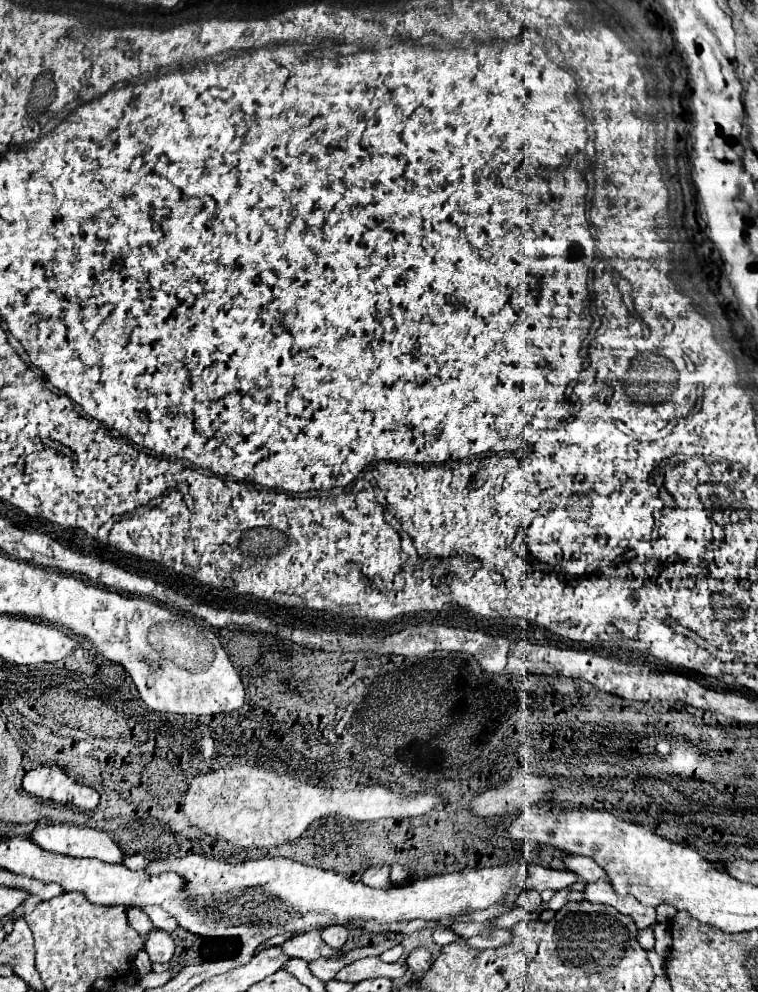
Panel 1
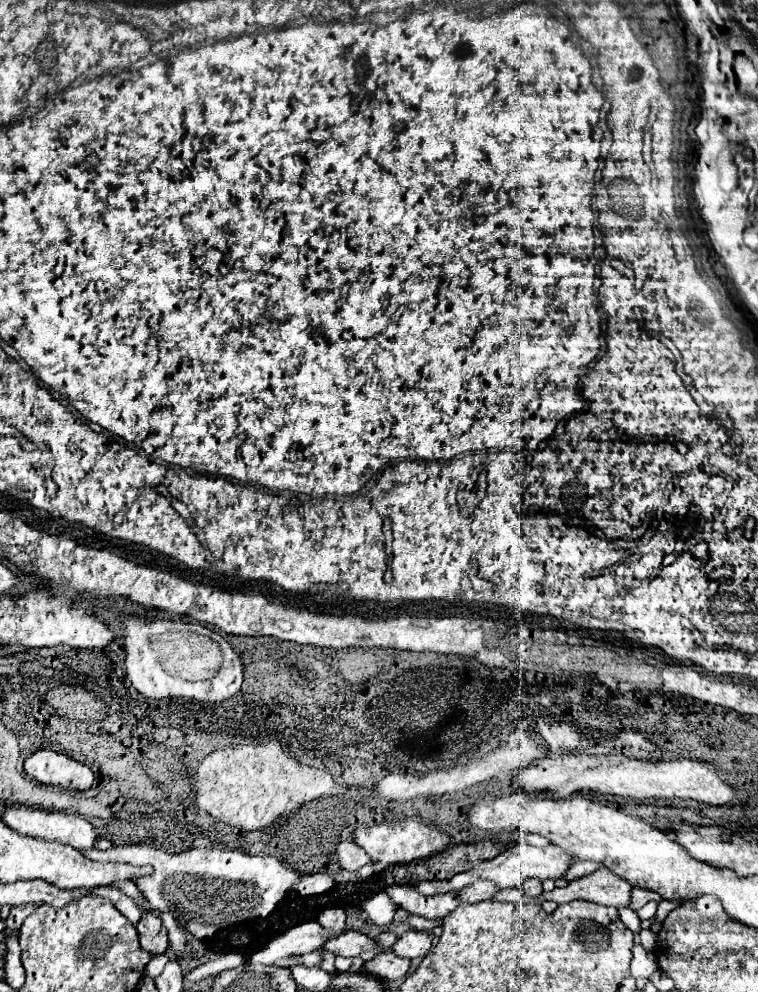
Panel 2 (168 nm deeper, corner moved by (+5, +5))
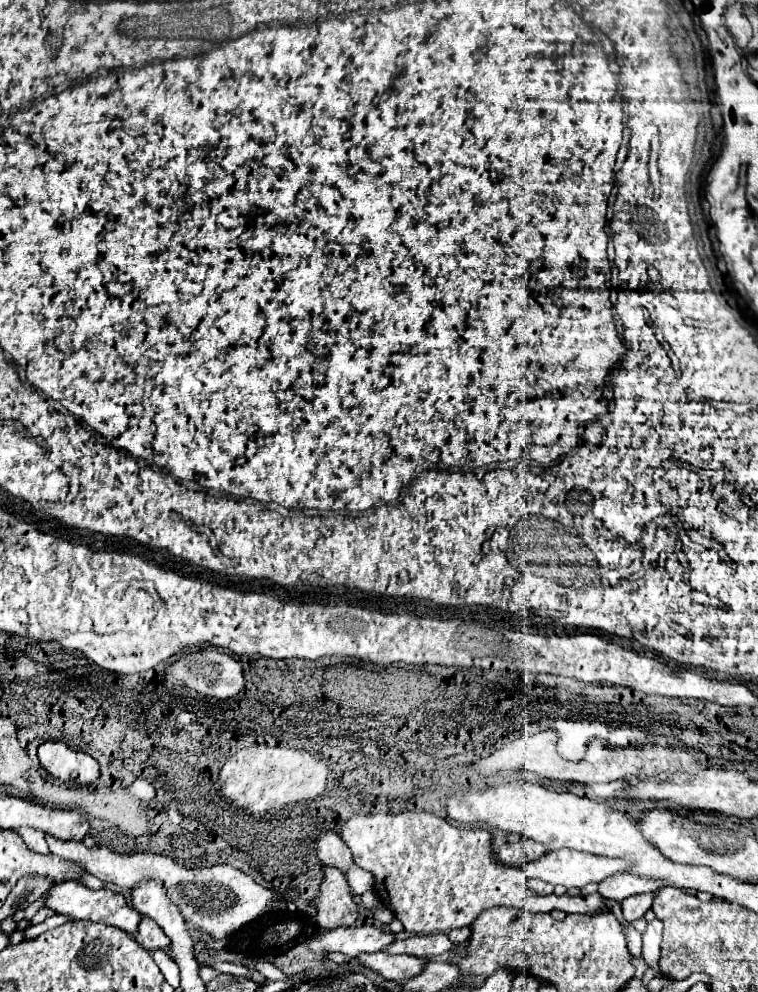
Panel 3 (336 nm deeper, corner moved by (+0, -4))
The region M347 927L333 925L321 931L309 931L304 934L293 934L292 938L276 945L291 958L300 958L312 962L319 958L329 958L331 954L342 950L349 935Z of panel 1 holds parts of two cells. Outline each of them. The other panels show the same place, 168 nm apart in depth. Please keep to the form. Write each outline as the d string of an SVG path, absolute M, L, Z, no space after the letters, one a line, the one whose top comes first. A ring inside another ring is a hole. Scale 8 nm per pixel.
M333 925L321 930L322 941L326 942L326 945L330 946L330 949L337 951L342 950L342 946L346 943L346 939L349 935L347 927L341 925Z
M309 931L304 934L293 934L292 938L276 945L291 958L300 958L306 962L312 962L319 958L329 958L337 950L330 949L325 941L322 941L321 931Z

